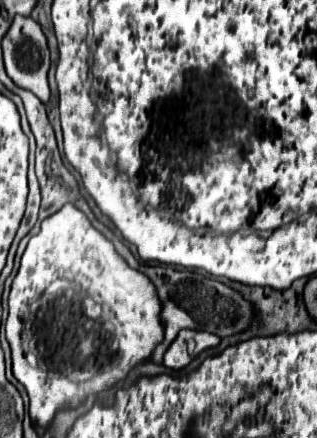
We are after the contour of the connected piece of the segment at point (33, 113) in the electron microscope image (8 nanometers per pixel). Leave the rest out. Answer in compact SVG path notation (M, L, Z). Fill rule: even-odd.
M20 90L18 96L22 98L24 102L24 108L26 108L26 114L28 114L28 122L30 122L30 128L32 128L32 134L36 136L36 174L38 174L38 182L40 182L40 188L42 188L42 206L40 206L40 222L44 218L48 218L50 214L54 214L56 210L60 210L66 202L74 202L76 208L80 208L82 212L86 212L90 216L90 220L96 222L92 210L88 208L86 200L82 198L80 194L80 188L78 188L78 182L76 178L64 168L62 160L58 160L58 146L56 146L56 136L54 136L54 128L52 124L48 122L48 116L46 116L46 108L44 104L28 90Z

